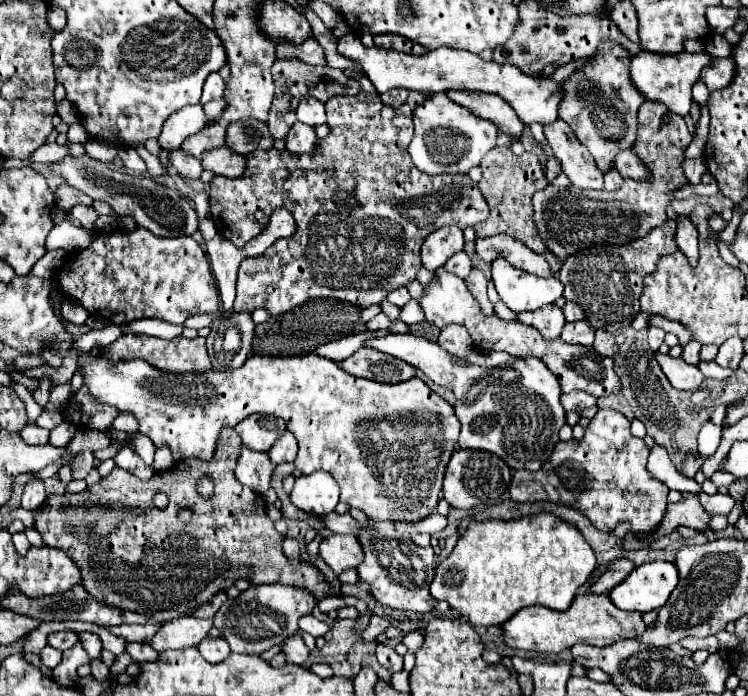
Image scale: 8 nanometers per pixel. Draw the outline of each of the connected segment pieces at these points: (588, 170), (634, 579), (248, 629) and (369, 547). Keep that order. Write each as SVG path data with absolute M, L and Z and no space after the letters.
M563 120L545 126L545 136L573 186L581 190L603 188L603 174L597 170L593 156L581 142L577 142L573 130Z
M649 562L637 566L621 584L609 592L609 598L621 610L635 610L645 614L661 608L677 582L679 576L675 564Z
M261 584L251 586L241 592L237 600L229 600L215 614L213 622L223 630L225 640L231 646L231 652L237 654L263 654L275 644L281 644L285 638L297 632L297 622L301 616L311 614L317 604L317 598L309 590L301 590L297 586L281 586L281 584Z
M351 508L349 510L353 518L357 518L359 524L359 542L363 548L363 562L357 566L359 582L367 584L371 594L385 606L395 610L409 610L409 612L421 612L427 614L435 606L435 598L429 592L429 584L435 576L435 554L433 548L421 548L413 544L409 538L401 538L397 530L393 530L393 522L375 522L367 518L365 512Z

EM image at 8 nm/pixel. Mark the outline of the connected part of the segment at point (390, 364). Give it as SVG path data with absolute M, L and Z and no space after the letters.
M367 346L345 358L339 366L353 376L385 384L405 382L415 376L413 366L407 362L391 358L389 354L381 354L379 350L369 350Z

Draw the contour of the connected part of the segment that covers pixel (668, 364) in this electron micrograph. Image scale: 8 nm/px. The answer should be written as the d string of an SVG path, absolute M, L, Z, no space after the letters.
M657 352L655 360L661 366L663 374L667 376L667 380L671 382L673 388L695 392L701 386L701 382L703 382L701 370L697 366L687 364L683 358L671 358L669 354Z

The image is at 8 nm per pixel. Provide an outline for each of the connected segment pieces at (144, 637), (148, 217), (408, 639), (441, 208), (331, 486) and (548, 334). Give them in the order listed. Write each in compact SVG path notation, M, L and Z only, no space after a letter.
M149 622L149 624L121 624L121 626L113 626L111 632L129 640L129 642L151 642L151 638L163 628L163 624L157 622Z
M67 154L59 162L51 164L51 172L55 176L61 176L69 186L81 188L83 194L91 194L93 200L103 200L103 202L111 204L111 208L119 216L129 214L139 226L145 226L155 236L165 236L165 238L191 236L199 228L199 216L197 216L195 208L187 202L187 198L183 198L173 188L161 186L153 178L113 172L111 166L103 164L101 160L91 158L89 154L83 154L79 158Z
M413 630L413 632L405 634L401 642L407 646L409 652L417 652L421 648L421 644L423 644L423 632L421 630Z
M359 92L357 96L333 96L329 98L329 102L325 102L325 112L327 112L327 126L329 126L329 136L325 136L321 140L321 146L317 146L317 154L289 154L287 150L257 150L257 154L249 154L247 156L247 166L245 166L245 174L241 178L225 178L225 176L215 176L211 180L211 192L209 192L209 202L211 202L211 216L213 222L217 226L217 232L231 240L237 248L243 248L251 238L259 236L261 230L267 226L269 216L273 214L275 208L289 208L291 214L295 216L297 222L297 232L293 238L286 239L286 244L275 242L271 248L267 248L263 252L263 256L257 258L245 258L239 266L239 278L237 278L237 298L235 298L235 312L253 312L257 308L265 308L269 314L277 316L277 314L285 314L301 304L305 304L307 300L313 298L335 298L335 300L343 300L343 302L351 302L359 308L367 308L371 304L379 304L381 300L387 298L387 294L395 288L405 286L409 280L415 278L417 270L421 268L421 258L419 258L419 250L421 244L425 240L427 234L431 234L433 230L447 226L447 224L455 224L461 230L467 226L475 226L479 222L483 222L489 216L489 206L483 198L483 194L479 192L479 188L471 182L471 178L467 174L455 174L455 176L429 176L421 170L417 170L409 158L407 146L409 146L409 138L413 136L413 110L409 108L409 104L403 104L399 108L391 108L385 106L377 94L367 94L367 92Z
M313 472L307 476L299 476L291 490L291 502L315 514L333 512L339 502L339 486L327 472Z
M555 304L543 306L541 310L535 312L525 312L517 314L517 320L523 324L529 324L541 332L543 338L559 338L563 326L565 326L565 316L563 310Z

